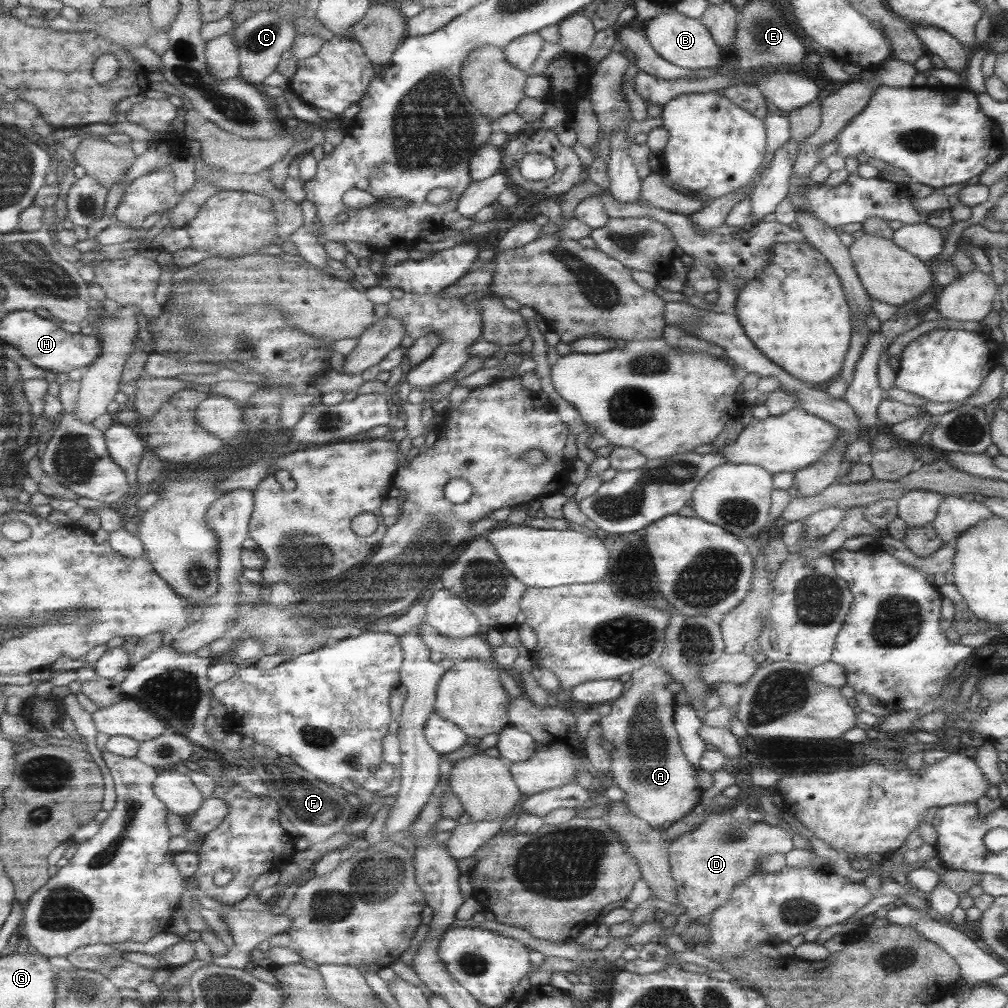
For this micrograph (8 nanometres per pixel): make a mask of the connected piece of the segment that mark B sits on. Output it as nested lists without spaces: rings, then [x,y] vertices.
[[[678,11],[660,13],[656,18],[649,20],[644,25],[645,35],[651,48],[664,60],[680,68],[702,71],[703,69],[717,68],[722,62],[724,54],[716,41],[712,38],[708,29],[701,21],[684,16]]]

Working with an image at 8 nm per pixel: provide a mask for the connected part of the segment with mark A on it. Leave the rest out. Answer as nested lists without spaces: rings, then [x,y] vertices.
[[[658,661],[646,664],[630,674],[632,684],[615,701],[611,702],[611,711],[597,722],[602,726],[603,737],[612,742],[616,749],[610,751],[612,764],[609,773],[614,778],[614,785],[625,792],[626,806],[637,818],[644,820],[650,827],[665,829],[685,818],[700,802],[703,790],[694,779],[695,771],[679,745],[679,736],[674,726],[676,707],[675,694],[668,689],[672,676],[668,676]]]

